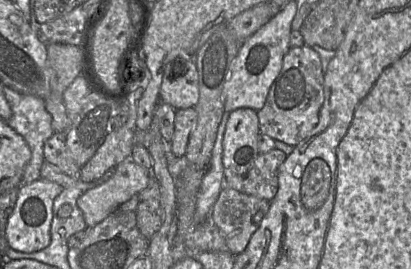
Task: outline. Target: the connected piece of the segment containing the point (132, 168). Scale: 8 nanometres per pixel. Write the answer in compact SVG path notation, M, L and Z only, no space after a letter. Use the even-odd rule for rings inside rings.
M132 159L117 165L115 174L109 180L86 191L77 200L87 227L102 222L121 204L138 195L148 186L151 177L151 170Z

